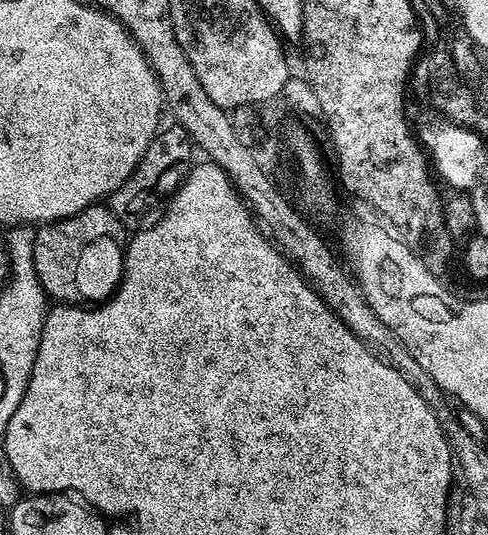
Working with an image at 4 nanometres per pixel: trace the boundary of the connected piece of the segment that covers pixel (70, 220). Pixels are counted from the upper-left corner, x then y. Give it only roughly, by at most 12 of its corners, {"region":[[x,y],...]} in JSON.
{"region":[[93,205],[32,237],[45,296],[99,305],[124,275],[124,223]]}

